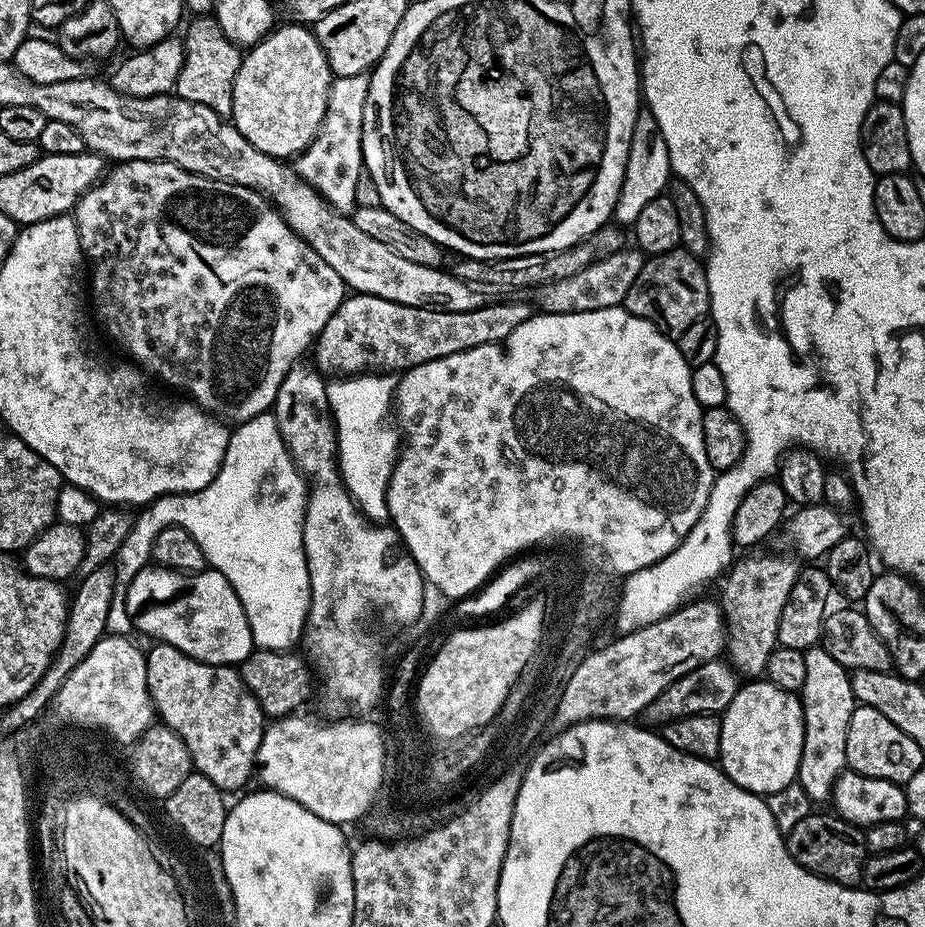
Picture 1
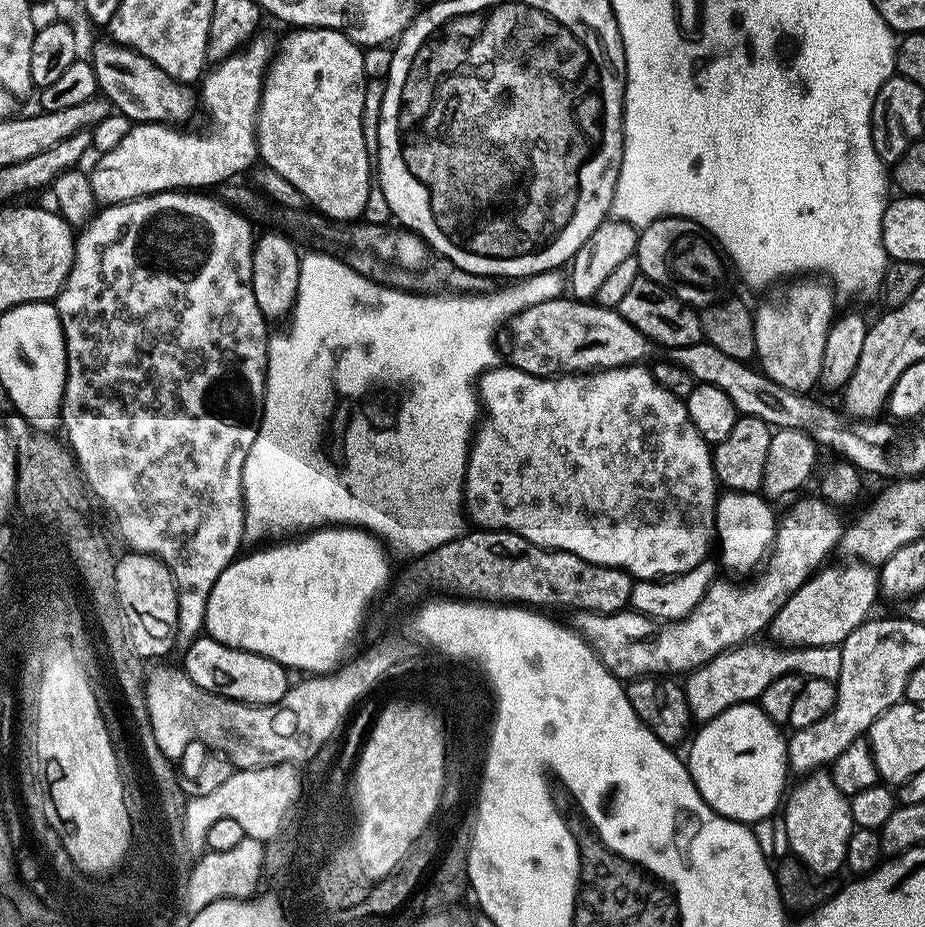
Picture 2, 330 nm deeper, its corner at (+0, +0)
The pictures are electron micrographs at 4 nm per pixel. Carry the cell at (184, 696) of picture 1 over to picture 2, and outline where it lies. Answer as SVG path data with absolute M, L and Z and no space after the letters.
M201 634L187 645L182 671L201 693L222 696L225 700L237 700L250 705L276 706L285 699L290 687L289 669L265 656L231 648L222 642Z

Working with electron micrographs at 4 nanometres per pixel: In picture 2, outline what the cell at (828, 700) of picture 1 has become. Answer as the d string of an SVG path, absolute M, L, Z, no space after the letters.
M813 770L803 777L797 790L800 801L785 799L782 804L784 812L784 832L788 835L791 855L802 861L808 871L820 878L828 878L831 872L843 869L846 864L848 840L854 831L849 797L834 786L831 771Z

